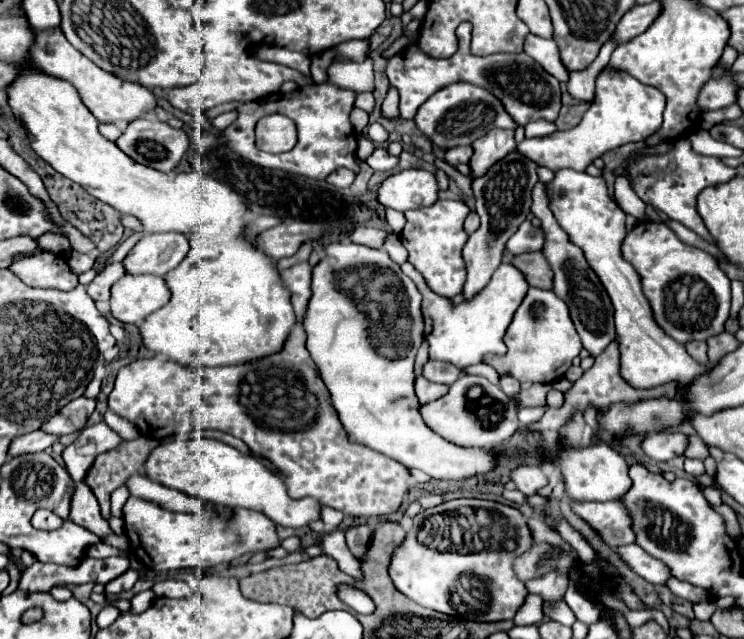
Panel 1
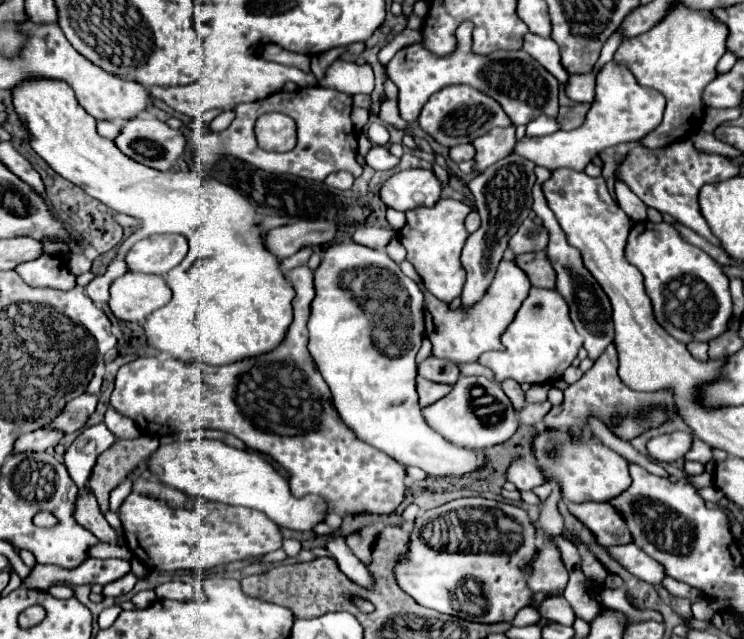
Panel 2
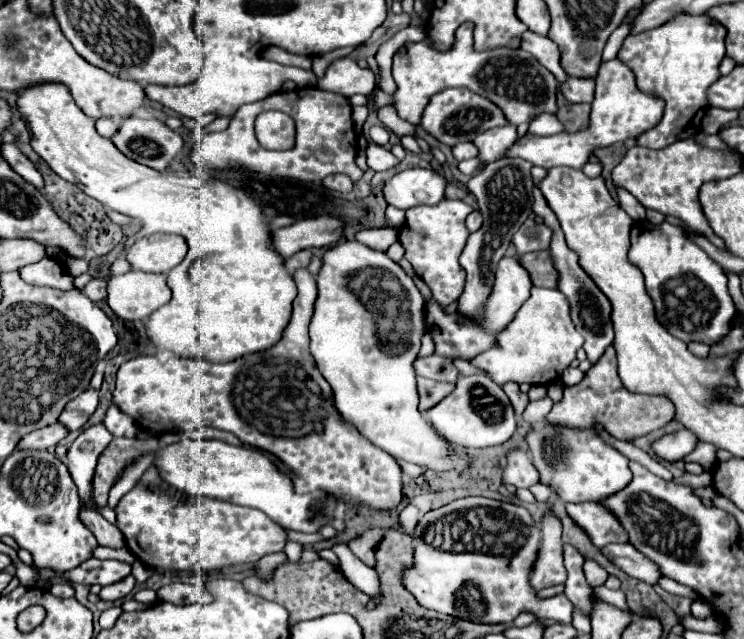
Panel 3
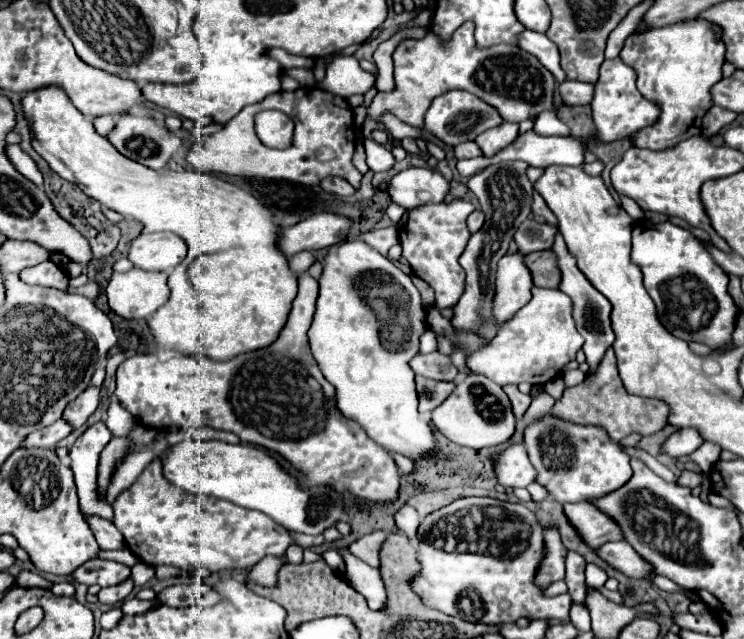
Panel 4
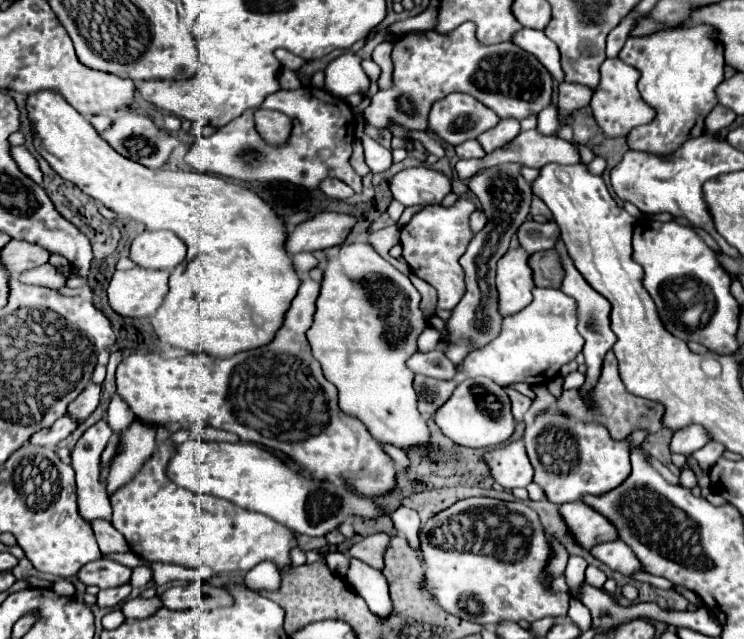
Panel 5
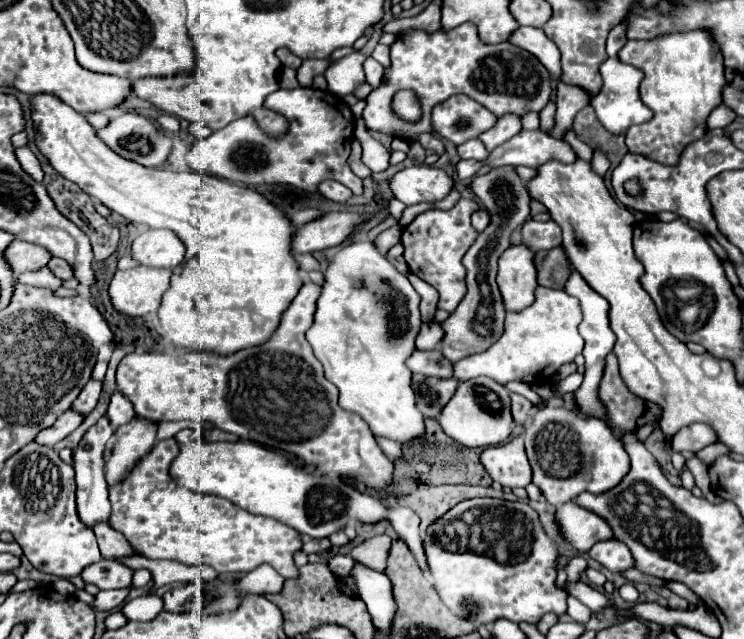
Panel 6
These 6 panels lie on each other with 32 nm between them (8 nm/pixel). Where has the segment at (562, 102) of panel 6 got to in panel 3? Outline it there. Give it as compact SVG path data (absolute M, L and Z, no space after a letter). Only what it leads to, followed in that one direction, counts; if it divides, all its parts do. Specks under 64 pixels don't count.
M568 78L562 84L562 92L570 102L592 102L595 80L591 78Z

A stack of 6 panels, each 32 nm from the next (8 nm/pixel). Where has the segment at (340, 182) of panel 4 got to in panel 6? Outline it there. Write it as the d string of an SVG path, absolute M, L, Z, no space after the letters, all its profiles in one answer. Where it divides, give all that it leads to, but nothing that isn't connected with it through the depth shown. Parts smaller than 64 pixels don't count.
M324 180L318 186L318 192L322 196L326 196L328 200L334 200L334 202L346 202L352 196L352 190L348 190L344 184L340 184L336 180Z

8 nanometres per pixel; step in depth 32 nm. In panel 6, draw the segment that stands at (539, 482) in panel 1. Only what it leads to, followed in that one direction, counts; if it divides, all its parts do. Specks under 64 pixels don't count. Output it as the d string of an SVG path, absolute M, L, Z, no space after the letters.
M522 436L514 438L508 444L486 448L480 456L484 468L492 476L492 480L500 482L504 488L528 486L532 480L532 468L524 452Z

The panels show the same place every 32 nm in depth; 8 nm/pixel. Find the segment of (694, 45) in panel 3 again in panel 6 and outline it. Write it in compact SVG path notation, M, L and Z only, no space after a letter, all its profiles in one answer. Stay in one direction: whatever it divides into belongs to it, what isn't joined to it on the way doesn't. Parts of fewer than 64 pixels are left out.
M698 28L692 32L662 34L652 40L630 40L618 52L618 58L644 72L640 98L654 112L648 124L628 130L626 144L630 152L648 154L662 164L676 164L684 146L706 134L704 120L722 102L720 88L726 84L726 78L720 48L714 48L712 34L706 28Z

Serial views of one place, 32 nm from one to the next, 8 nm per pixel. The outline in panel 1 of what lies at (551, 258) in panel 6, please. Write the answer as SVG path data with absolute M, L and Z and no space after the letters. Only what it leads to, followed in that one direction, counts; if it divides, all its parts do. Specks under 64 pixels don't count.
M526 252L526 254L514 256L512 266L516 266L524 274L530 286L544 288L544 290L552 288L552 270L544 260L542 252Z

